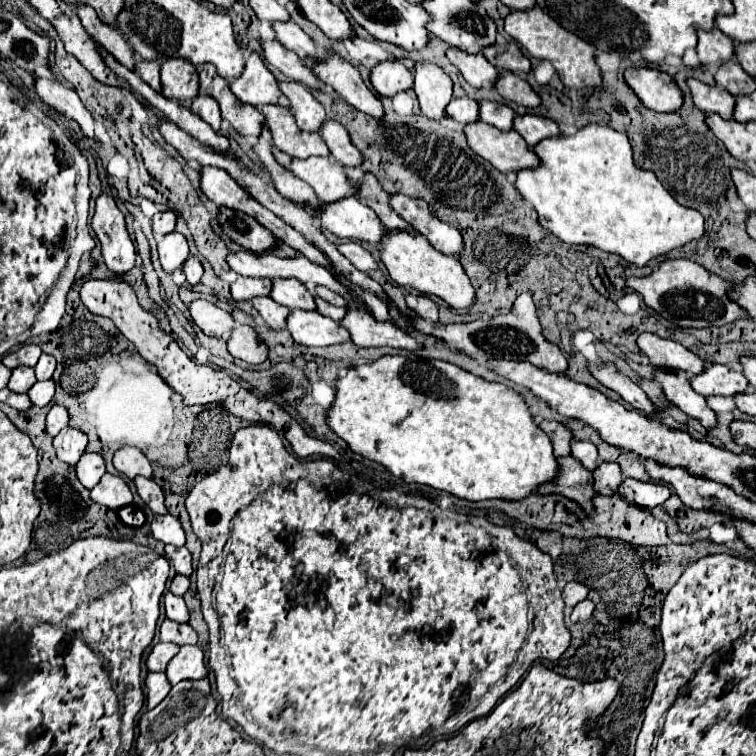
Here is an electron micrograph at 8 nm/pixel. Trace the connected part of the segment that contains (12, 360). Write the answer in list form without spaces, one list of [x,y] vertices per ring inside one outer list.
[[[24,344],[24,346],[20,346],[18,350],[6,354],[6,356],[2,358],[2,364],[8,366],[10,370],[16,368],[16,366],[34,366],[34,364],[38,362],[40,354],[42,354],[40,346],[36,346],[36,344]]]

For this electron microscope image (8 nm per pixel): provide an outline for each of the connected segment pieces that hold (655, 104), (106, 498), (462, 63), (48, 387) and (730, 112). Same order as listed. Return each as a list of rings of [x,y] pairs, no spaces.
[[[628,68],[624,72],[628,86],[636,92],[636,96],[646,104],[646,108],[654,112],[672,112],[682,106],[684,98],[674,82],[674,78],[660,70],[648,68]]]
[[[104,474],[102,480],[92,488],[92,500],[112,510],[120,510],[132,504],[132,492],[120,476]]]
[[[450,48],[446,52],[448,60],[458,68],[458,72],[464,76],[464,80],[474,88],[494,88],[494,82],[498,78],[498,68],[492,66],[482,54],[466,54],[458,48]]]
[[[44,380],[44,382],[36,382],[30,390],[28,396],[32,400],[34,406],[46,406],[52,398],[54,398],[54,380]]]
[[[688,78],[694,104],[706,114],[718,114],[726,120],[734,120],[734,102],[736,98],[718,86],[708,86],[694,78]]]

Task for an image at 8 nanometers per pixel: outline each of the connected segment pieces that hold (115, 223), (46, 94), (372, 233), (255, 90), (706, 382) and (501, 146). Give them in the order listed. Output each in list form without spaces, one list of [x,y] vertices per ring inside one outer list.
[[[100,194],[96,200],[96,212],[92,216],[92,228],[102,244],[102,258],[114,274],[124,274],[134,268],[136,248],[128,236],[124,214],[118,210],[114,198]]]
[[[38,78],[36,80],[36,92],[48,106],[58,110],[66,118],[78,122],[78,126],[86,138],[94,138],[94,124],[96,122],[90,116],[90,112],[82,106],[78,94],[72,88],[68,88],[64,84],[50,84],[50,80]]]
[[[342,198],[340,202],[322,204],[322,210],[310,210],[320,220],[322,228],[350,240],[368,240],[378,244],[386,228],[380,224],[372,208],[358,202],[358,198]]]
[[[252,52],[248,56],[248,62],[242,74],[230,82],[230,90],[244,104],[252,104],[252,106],[264,106],[264,104],[288,106],[290,104],[288,98],[278,90],[276,78],[266,68],[258,52]]]
[[[710,364],[702,374],[690,378],[690,386],[702,396],[734,396],[738,392],[746,392],[748,382],[738,370],[730,370],[724,364]]]
[[[474,122],[464,126],[464,134],[470,148],[500,172],[516,172],[540,164],[540,158],[516,130],[502,132],[490,124]]]

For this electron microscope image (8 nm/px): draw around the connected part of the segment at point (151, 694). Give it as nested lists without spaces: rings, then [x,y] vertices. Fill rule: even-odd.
[[[148,672],[144,684],[146,684],[146,706],[148,706],[148,710],[156,708],[172,688],[166,674],[162,674],[162,672]]]

